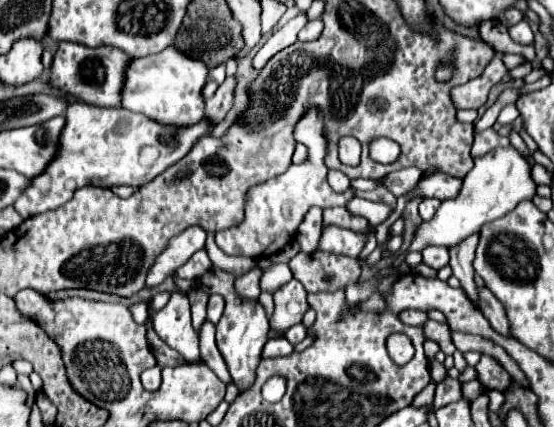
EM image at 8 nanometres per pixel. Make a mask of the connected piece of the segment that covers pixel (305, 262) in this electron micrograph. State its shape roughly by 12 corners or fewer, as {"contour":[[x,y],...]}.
{"contour":[[298,253],[290,269],[310,293],[358,281],[358,259]]}

